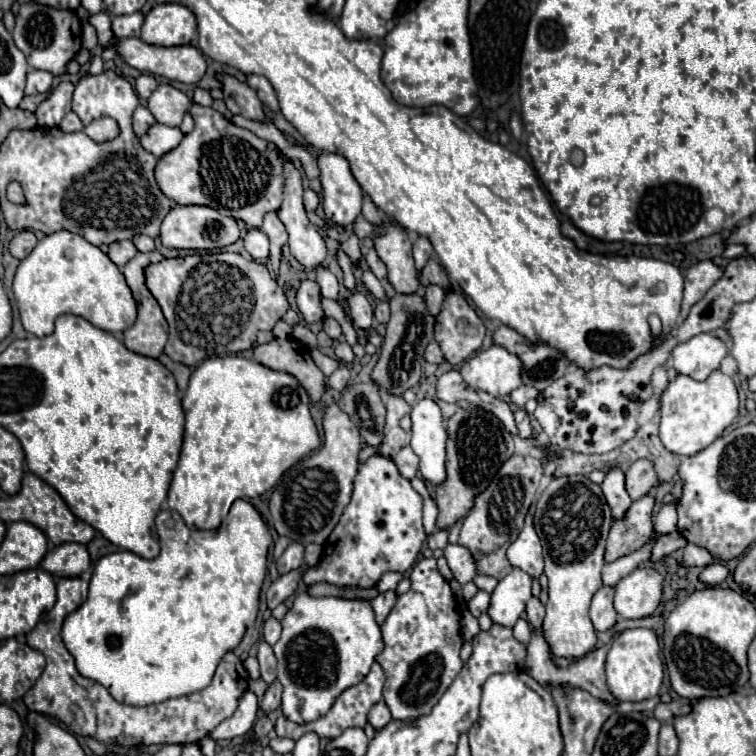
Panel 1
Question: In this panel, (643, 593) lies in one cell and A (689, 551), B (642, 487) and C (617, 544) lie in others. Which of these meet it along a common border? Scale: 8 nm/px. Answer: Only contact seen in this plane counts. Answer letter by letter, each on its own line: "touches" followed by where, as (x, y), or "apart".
A: apart
B: apart
C: apart

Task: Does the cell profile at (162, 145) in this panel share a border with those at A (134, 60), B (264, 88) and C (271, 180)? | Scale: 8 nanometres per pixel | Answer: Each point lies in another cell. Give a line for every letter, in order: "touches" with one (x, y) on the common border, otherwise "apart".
A: apart
B: apart
C: touches (172, 149)

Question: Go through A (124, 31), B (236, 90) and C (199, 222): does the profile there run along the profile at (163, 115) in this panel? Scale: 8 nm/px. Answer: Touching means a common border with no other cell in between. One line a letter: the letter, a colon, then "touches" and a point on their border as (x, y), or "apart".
A: apart
B: apart
C: apart

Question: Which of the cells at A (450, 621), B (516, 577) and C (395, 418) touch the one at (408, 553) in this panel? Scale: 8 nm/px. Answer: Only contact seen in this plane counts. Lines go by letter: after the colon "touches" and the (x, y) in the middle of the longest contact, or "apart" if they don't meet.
A: touches (413, 565)
B: apart
C: touches (384, 456)

